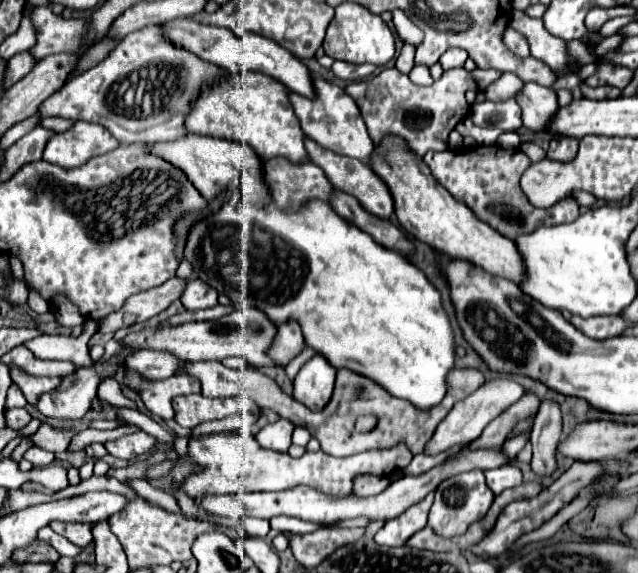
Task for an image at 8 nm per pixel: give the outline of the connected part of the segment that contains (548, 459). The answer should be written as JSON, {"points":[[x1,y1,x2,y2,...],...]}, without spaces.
{"points":[[546,399,536,417,534,417,534,427,532,427,532,437,530,443,534,447,534,457,532,457,532,469,538,475,550,475,556,469,556,445,562,437,562,411,560,403]]}

